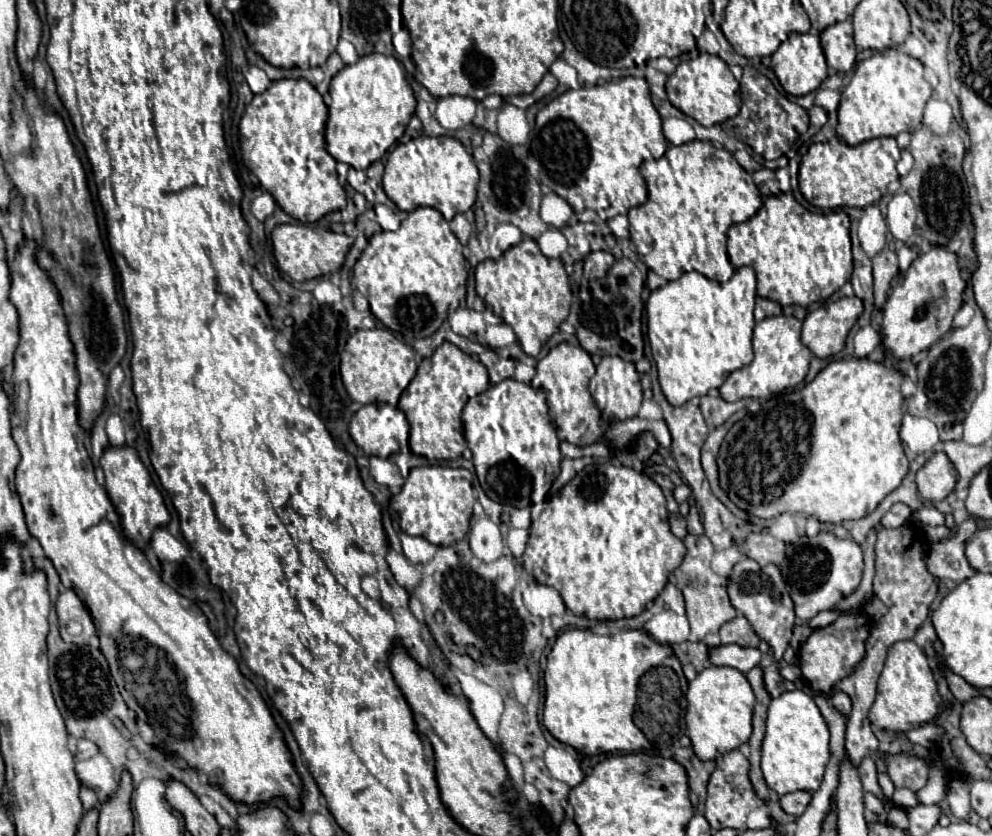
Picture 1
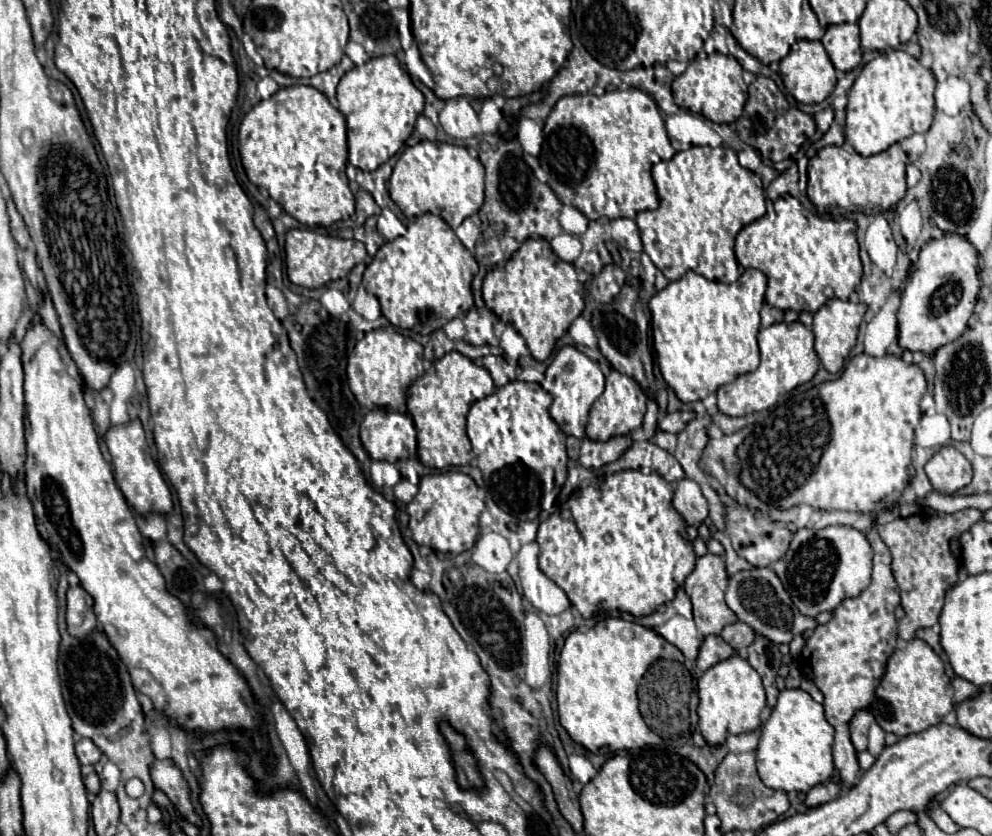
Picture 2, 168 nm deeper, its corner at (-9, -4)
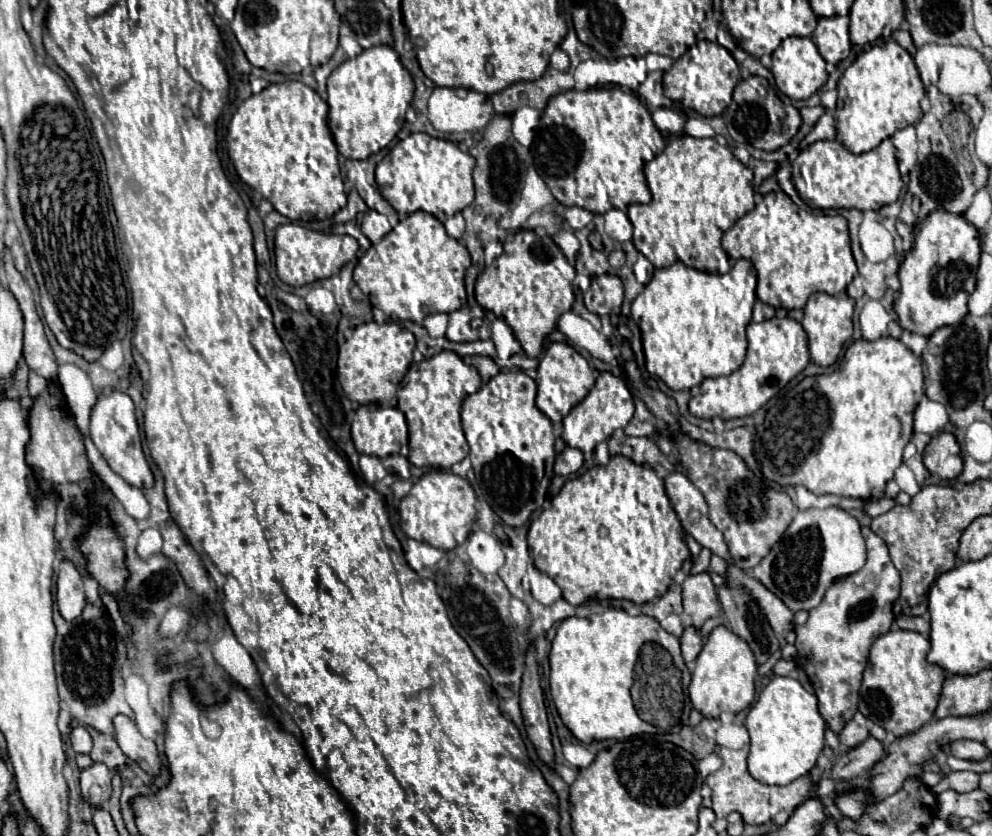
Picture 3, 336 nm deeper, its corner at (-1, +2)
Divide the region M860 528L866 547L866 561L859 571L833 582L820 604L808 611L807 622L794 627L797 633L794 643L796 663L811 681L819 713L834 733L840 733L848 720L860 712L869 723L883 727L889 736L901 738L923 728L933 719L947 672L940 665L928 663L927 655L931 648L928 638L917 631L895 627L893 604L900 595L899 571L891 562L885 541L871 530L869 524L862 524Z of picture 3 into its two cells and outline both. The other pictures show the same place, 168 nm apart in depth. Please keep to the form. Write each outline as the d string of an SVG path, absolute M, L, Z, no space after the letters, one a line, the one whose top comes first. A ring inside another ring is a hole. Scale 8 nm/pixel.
M862 524L860 528L866 547L866 561L863 567L833 582L833 585L824 593L820 604L808 611L807 622L794 627L797 633L797 641L794 643L797 649L796 663L801 666L812 683L813 692L818 700L819 713L826 721L826 726L829 726L830 730L836 734L844 729L855 713L858 713L860 687L864 669L868 664L870 647L876 637L881 637L895 627L896 616L893 614L893 604L900 595L899 571L891 562L887 544L871 530L869 524Z
M896 627L876 637L870 647L860 687L858 712L869 723L883 727L893 738L916 732L933 719L947 672L940 665L928 663L930 648L930 640L922 633Z

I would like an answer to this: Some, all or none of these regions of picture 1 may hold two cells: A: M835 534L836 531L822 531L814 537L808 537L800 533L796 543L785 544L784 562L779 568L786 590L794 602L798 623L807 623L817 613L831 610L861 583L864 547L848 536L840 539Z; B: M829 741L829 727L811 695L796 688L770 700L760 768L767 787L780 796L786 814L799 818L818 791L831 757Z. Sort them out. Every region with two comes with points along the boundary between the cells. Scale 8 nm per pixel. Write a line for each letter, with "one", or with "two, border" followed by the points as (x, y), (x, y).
A: one
B: two, border (812, 794), (808, 790), (802, 789), (780, 796)

